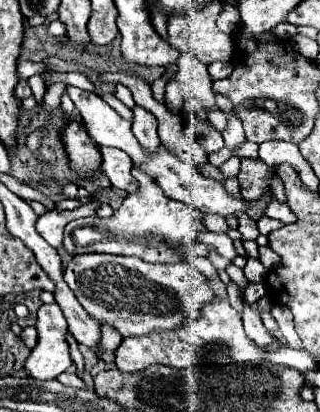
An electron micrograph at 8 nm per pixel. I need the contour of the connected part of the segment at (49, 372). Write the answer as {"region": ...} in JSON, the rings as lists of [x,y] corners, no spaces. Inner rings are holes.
{"region":[[[43,304],[39,308],[35,328],[39,332],[39,342],[31,350],[31,356],[25,362],[25,370],[31,378],[37,380],[57,378],[73,364],[67,342],[69,326],[61,314],[61,308],[57,304]]]}

